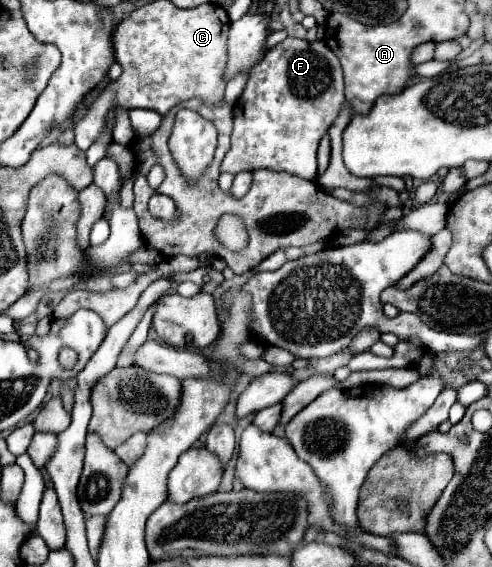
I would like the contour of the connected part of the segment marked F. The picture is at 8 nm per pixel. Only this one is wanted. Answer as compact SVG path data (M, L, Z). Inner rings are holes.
M285 38L265 54L265 58L255 66L255 70L251 70L243 94L233 106L233 140L231 150L227 152L221 164L221 172L239 174L243 170L253 172L259 168L269 168L277 172L289 172L305 180L315 180L319 140L331 128L343 104L343 72L337 56L329 50L329 46L319 40L307 42L299 38Z

